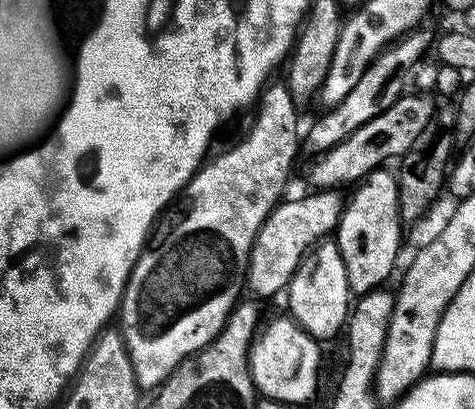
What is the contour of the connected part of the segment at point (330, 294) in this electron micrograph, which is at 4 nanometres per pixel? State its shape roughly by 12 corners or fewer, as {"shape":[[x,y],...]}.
{"shape":[[330,239],[306,253],[286,289],[315,340],[343,330],[352,294]]}

